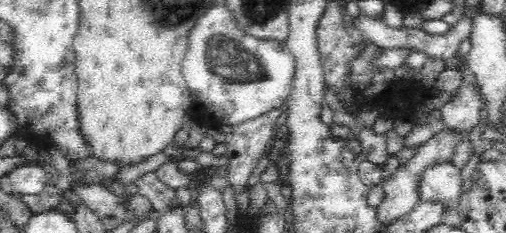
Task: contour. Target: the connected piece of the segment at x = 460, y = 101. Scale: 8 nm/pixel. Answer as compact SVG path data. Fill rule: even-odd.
M461 82L441 110L444 126L454 130L471 130L480 121L483 100L480 87L473 82Z

